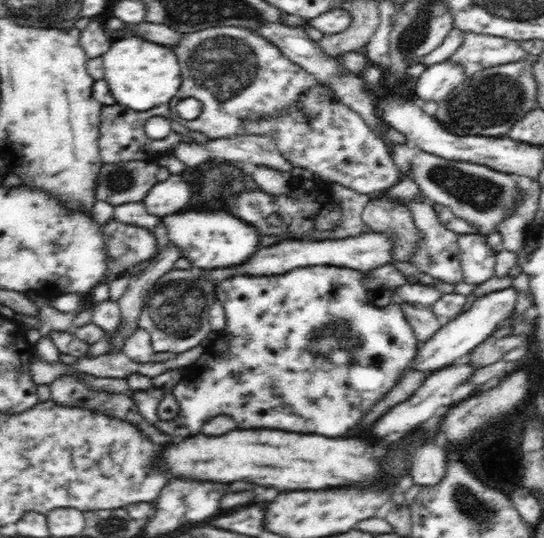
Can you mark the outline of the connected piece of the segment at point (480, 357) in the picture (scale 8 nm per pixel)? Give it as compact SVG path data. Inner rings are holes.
M508 334L502 337L493 335L481 342L471 353L467 353L463 361L469 361L477 368L487 366L503 359L508 352L521 345L526 345L527 342L525 335Z

